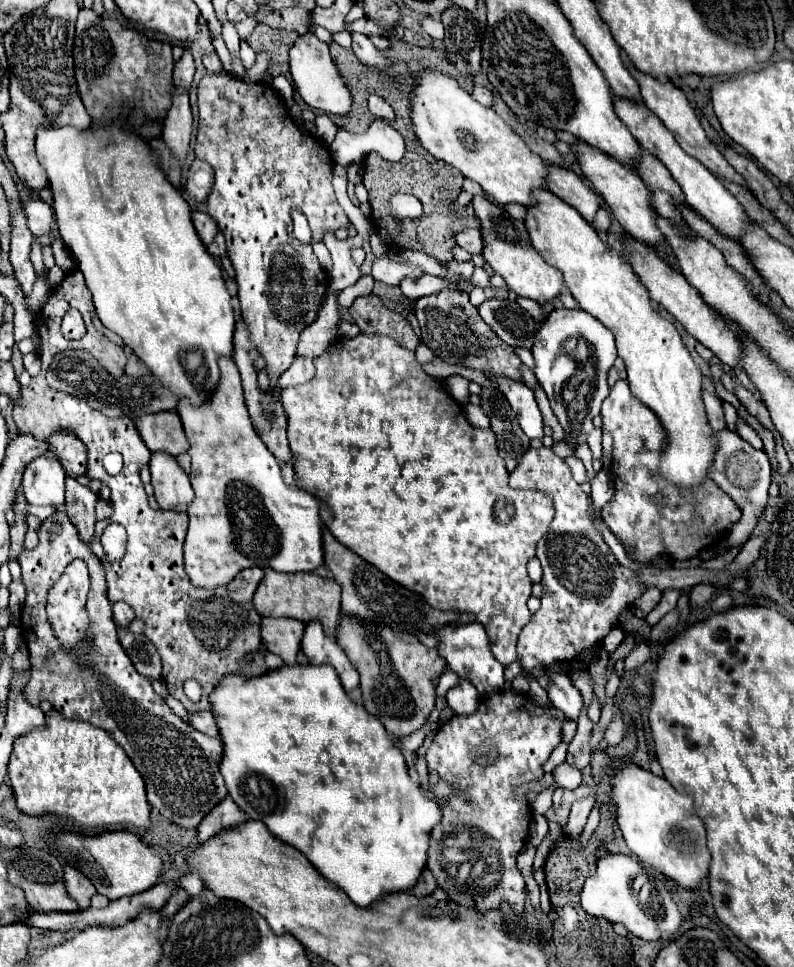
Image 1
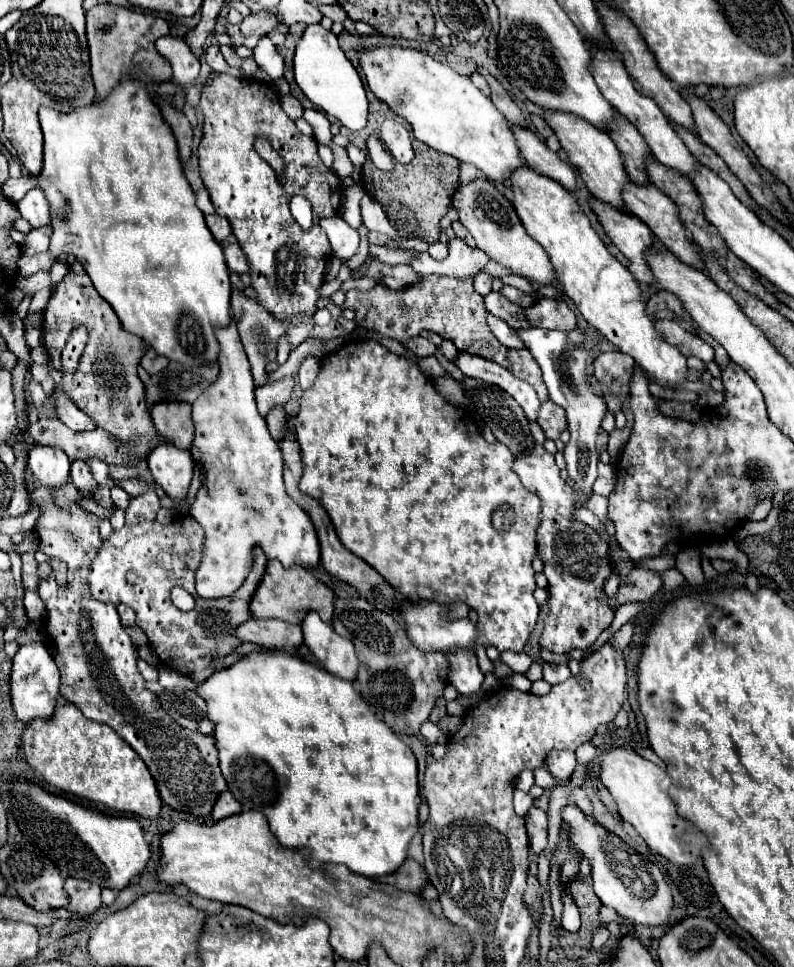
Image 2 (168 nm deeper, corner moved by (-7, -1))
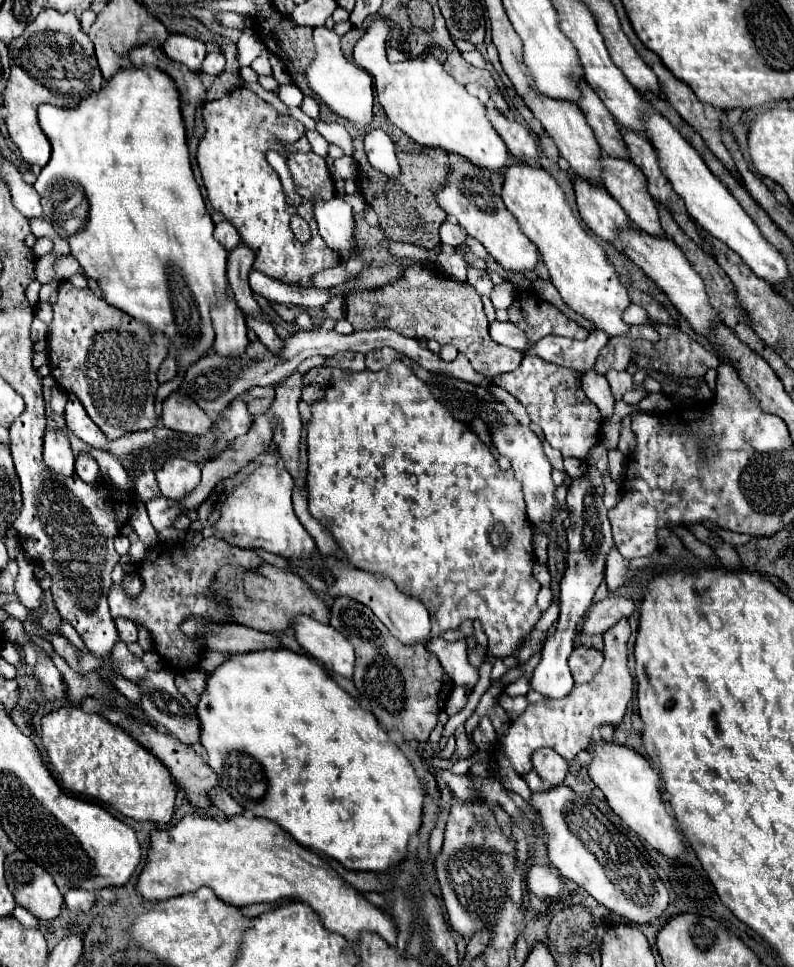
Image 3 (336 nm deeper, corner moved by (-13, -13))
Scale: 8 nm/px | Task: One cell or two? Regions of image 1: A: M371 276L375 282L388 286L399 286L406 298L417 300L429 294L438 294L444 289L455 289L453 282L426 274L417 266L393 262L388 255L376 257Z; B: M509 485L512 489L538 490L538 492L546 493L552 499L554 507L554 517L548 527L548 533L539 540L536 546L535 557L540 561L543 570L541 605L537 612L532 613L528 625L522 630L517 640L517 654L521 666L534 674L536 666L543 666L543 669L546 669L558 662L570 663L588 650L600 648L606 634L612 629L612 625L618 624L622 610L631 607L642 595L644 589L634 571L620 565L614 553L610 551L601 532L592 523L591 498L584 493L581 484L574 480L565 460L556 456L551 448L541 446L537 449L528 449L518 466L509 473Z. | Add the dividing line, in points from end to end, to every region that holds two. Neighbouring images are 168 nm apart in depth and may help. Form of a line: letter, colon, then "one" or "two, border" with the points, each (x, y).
A: two, border (424, 273), (418, 276), (406, 275), (399, 282), (399, 285)
B: one

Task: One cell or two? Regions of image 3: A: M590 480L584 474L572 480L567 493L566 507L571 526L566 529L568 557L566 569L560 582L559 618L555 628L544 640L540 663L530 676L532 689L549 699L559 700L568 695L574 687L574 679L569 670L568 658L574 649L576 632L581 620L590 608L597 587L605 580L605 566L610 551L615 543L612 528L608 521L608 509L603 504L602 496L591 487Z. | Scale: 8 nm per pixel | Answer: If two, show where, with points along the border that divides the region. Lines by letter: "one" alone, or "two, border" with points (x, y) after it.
A: one

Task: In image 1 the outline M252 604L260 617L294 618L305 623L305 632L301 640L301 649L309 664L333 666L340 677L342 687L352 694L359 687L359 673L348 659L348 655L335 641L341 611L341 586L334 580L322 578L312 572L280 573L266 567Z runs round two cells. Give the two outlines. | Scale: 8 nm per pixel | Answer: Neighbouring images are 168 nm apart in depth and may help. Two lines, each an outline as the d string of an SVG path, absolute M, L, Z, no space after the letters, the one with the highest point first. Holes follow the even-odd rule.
M266 567L264 569L264 578L261 580L256 593L254 593L252 604L260 617L274 618L294 618L300 622L308 623L311 620L320 622L324 633L328 637L335 637L341 611L341 586L334 580L322 578L312 572L306 573L280 573L276 570Z
M311 620L305 623L305 632L301 640L301 649L309 664L333 666L340 677L342 687L352 694L359 687L359 673L348 659L348 655L333 637L328 637L320 622Z

